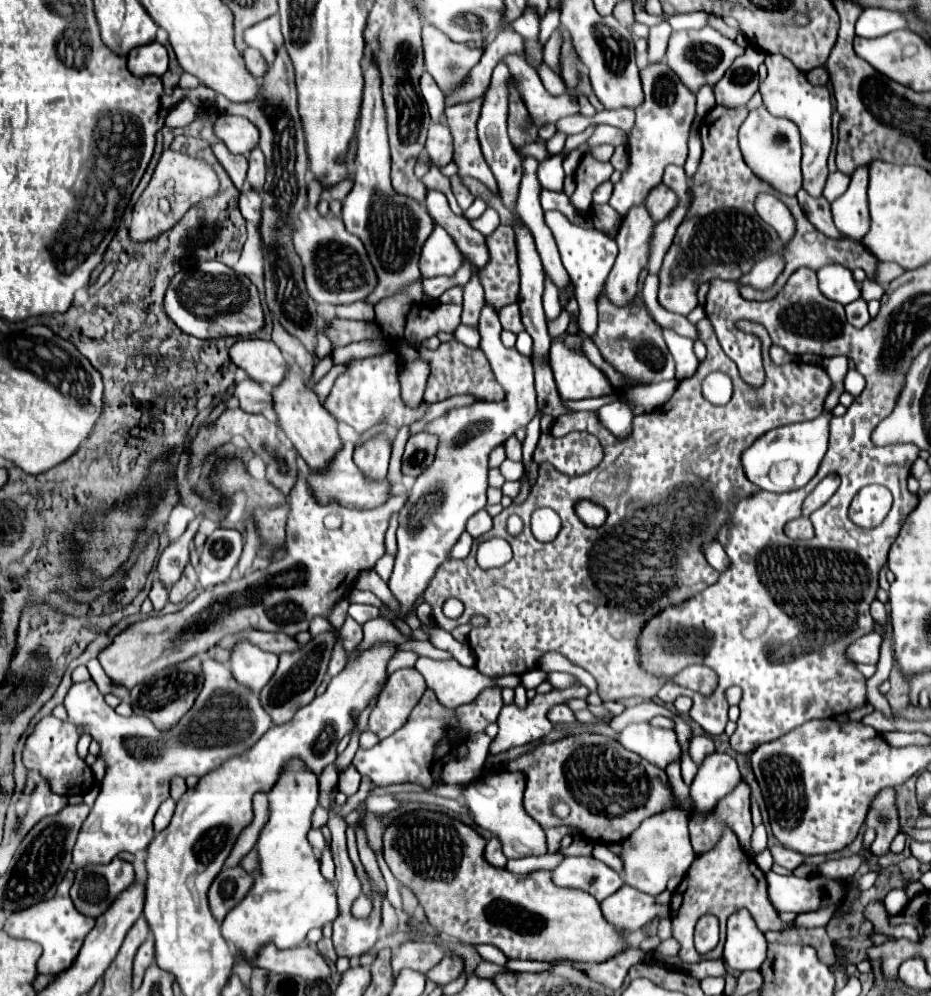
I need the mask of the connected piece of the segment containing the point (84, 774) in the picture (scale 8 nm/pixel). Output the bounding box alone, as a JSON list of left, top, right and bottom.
[22,715,94,797]

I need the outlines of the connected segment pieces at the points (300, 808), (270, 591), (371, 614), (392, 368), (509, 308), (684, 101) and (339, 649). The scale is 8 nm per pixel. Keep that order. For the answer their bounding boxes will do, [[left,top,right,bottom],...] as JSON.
[[222,761,340,959],[98,473,407,689],[348,603,378,625],[324,349,428,435],[498,303,524,333],[610,63,696,217],[328,643,346,677]]

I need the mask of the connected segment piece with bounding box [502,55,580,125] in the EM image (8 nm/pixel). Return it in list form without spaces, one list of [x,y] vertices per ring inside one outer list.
[[[506,55],[502,57],[502,61],[508,65],[528,113],[538,125],[556,123],[562,117],[580,113],[580,103],[566,91],[560,97],[554,97],[544,89],[536,69],[530,67],[522,55]]]

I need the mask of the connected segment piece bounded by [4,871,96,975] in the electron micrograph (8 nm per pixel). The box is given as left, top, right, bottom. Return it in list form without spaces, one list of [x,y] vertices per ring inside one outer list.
[[[68,871],[64,881],[58,885],[58,891],[52,899],[48,901],[40,901],[24,911],[18,911],[18,913],[12,913],[4,925],[4,931],[16,939],[28,939],[28,941],[34,941],[34,943],[40,943],[44,953],[38,961],[38,971],[40,973],[46,973],[46,975],[58,975],[60,971],[68,969],[78,951],[80,951],[80,945],[84,943],[84,937],[94,929],[96,921],[92,917],[86,917],[82,913],[76,911],[76,907],[72,905],[72,899],[68,895],[70,887],[72,887],[72,881],[74,881],[74,873]]]

